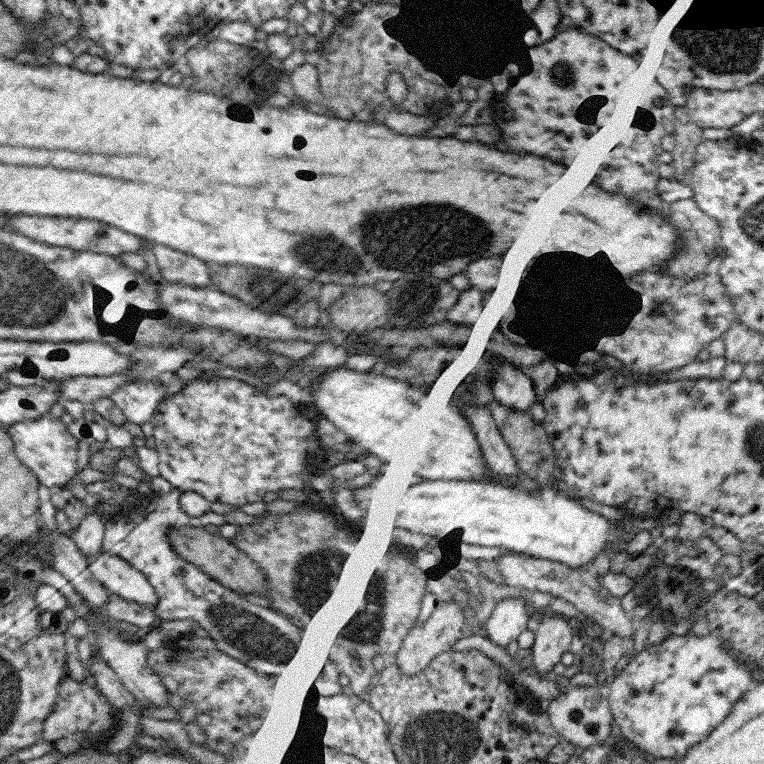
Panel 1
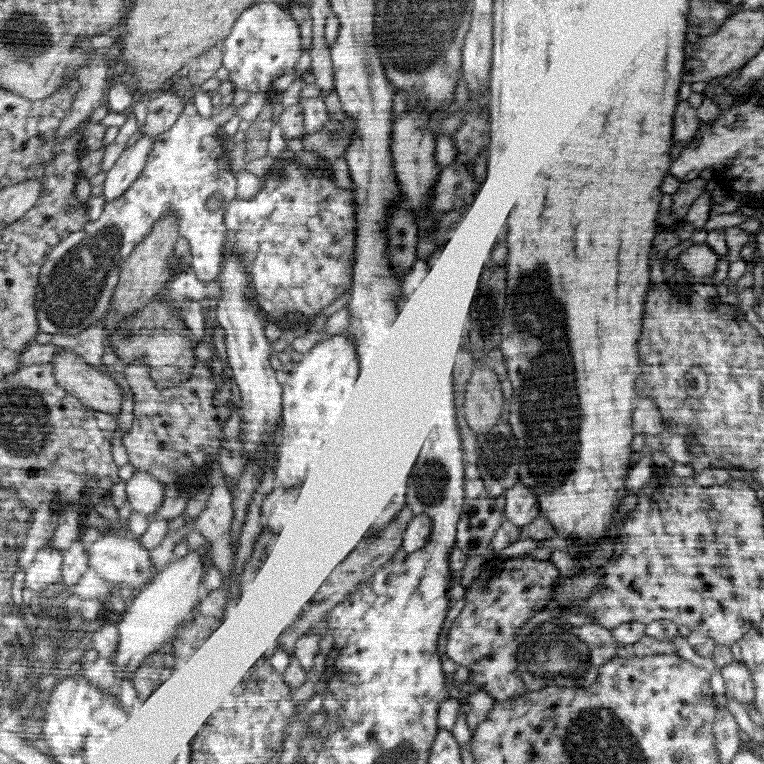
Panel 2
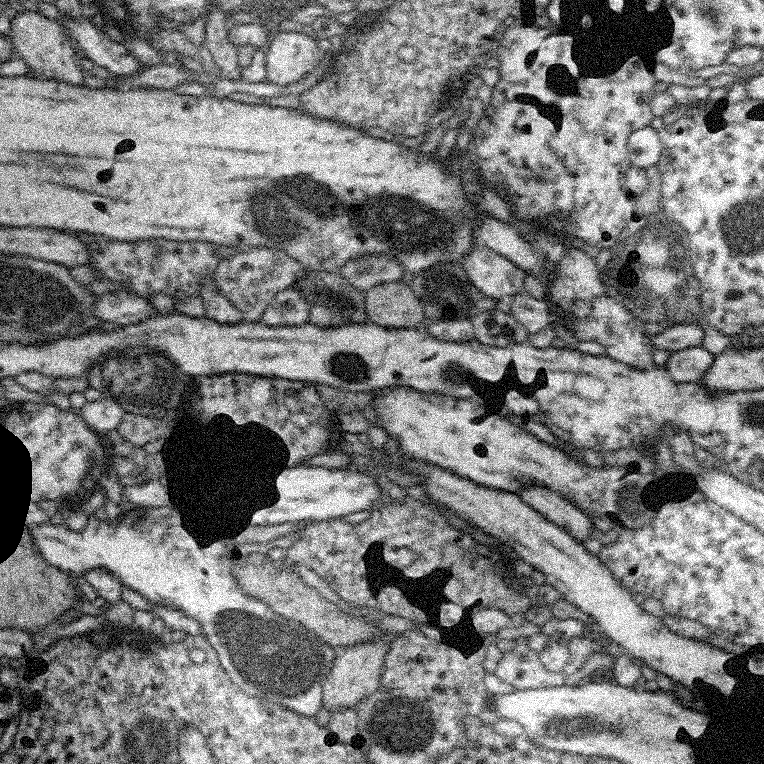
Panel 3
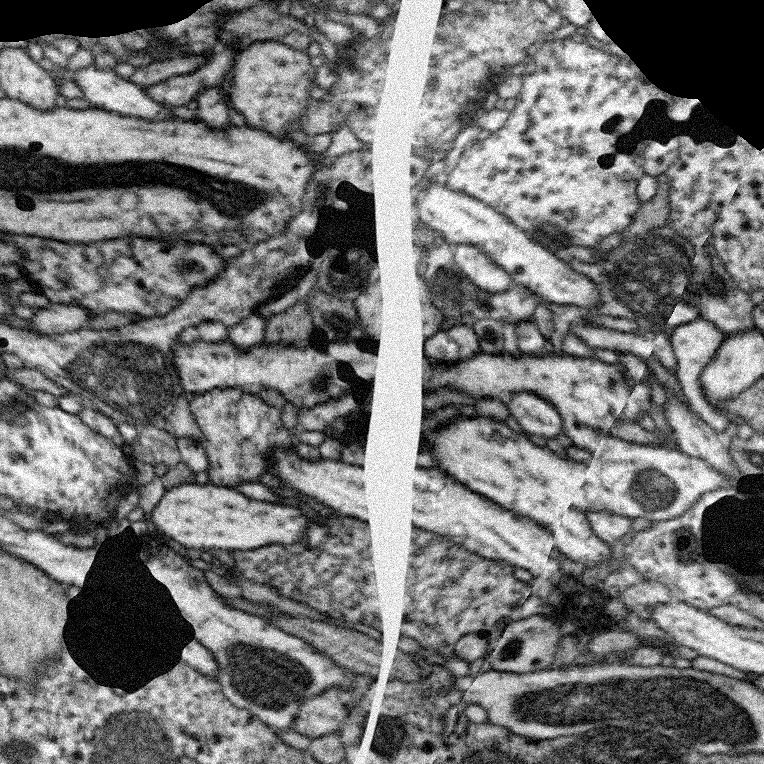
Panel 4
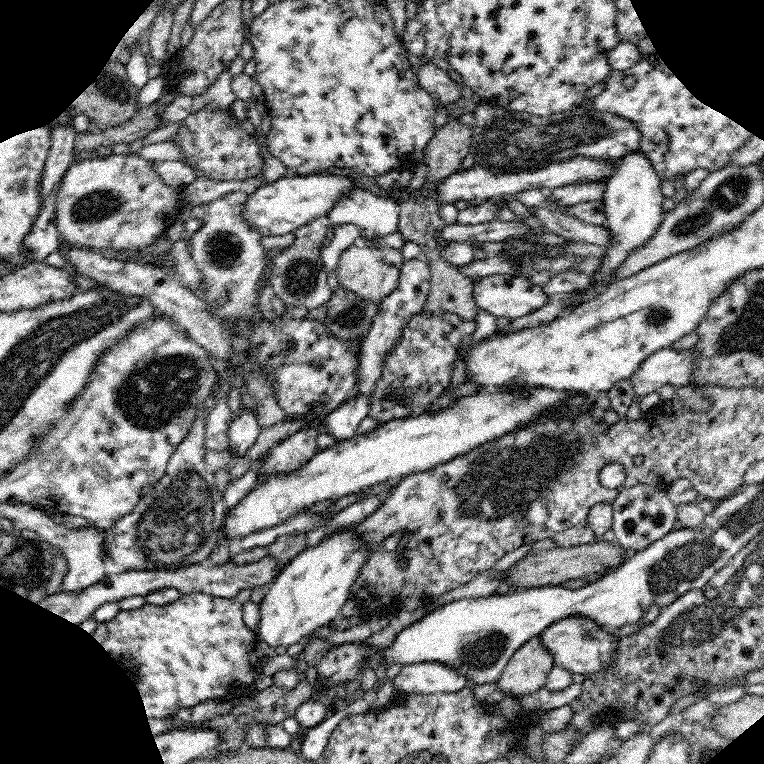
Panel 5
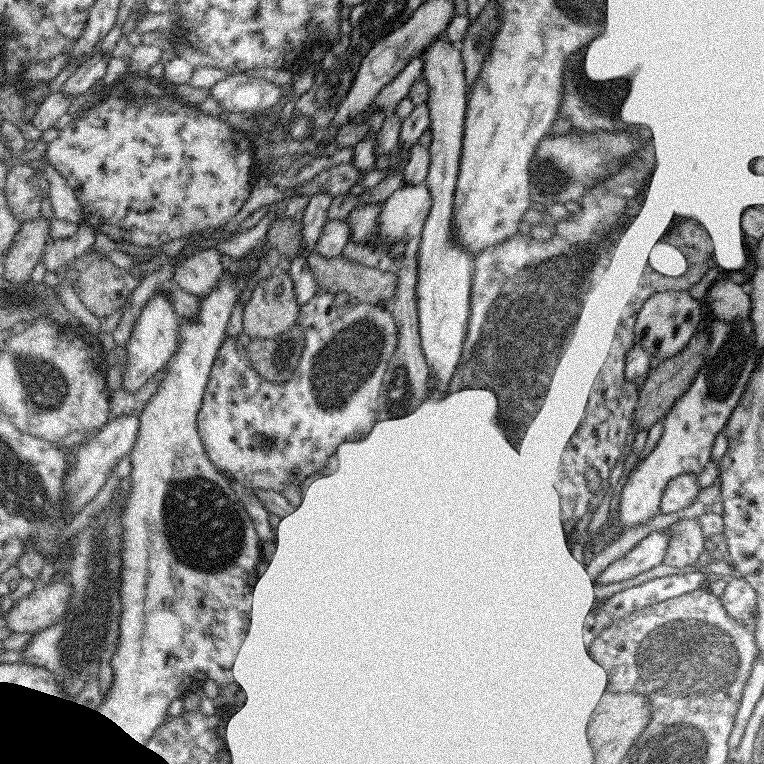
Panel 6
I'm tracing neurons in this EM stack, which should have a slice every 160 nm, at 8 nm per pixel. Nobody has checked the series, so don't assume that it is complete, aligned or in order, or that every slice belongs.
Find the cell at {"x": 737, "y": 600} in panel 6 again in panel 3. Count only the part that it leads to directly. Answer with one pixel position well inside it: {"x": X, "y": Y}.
{"x": 197, "y": 759}

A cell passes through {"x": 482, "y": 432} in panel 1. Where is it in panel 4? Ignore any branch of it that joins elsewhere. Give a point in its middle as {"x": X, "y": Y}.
{"x": 611, "y": 527}

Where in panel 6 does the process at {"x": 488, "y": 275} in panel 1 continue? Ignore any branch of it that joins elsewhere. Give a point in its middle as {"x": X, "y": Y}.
{"x": 201, "y": 271}

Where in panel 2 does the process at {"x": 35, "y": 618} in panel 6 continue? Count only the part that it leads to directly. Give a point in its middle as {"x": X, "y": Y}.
{"x": 728, "y": 51}

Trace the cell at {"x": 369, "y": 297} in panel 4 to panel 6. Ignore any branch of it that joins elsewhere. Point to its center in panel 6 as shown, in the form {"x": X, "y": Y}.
{"x": 273, "y": 307}

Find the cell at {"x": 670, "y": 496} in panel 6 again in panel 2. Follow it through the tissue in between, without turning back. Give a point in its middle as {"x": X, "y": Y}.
{"x": 36, "y": 437}

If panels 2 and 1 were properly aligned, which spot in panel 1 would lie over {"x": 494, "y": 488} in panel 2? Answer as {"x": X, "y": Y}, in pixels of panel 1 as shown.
{"x": 464, "y": 292}

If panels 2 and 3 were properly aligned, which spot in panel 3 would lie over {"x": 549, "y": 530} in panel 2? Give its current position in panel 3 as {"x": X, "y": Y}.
{"x": 522, "y": 255}

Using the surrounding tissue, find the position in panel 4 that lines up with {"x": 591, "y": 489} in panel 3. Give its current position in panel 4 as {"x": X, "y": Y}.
{"x": 614, "y": 481}

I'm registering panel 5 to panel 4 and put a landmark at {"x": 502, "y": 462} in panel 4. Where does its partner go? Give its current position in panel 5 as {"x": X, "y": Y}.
{"x": 501, "y": 361}

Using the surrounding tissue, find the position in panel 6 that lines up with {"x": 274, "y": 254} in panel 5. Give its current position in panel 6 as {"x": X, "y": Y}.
{"x": 190, "y": 367}

